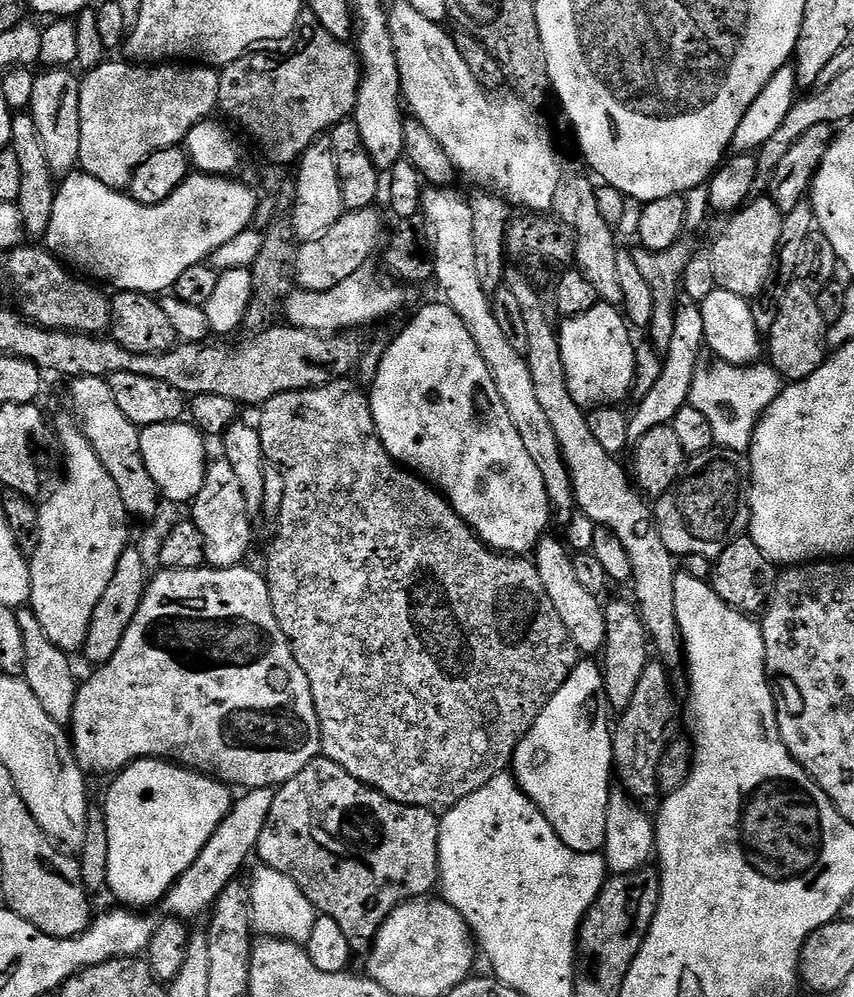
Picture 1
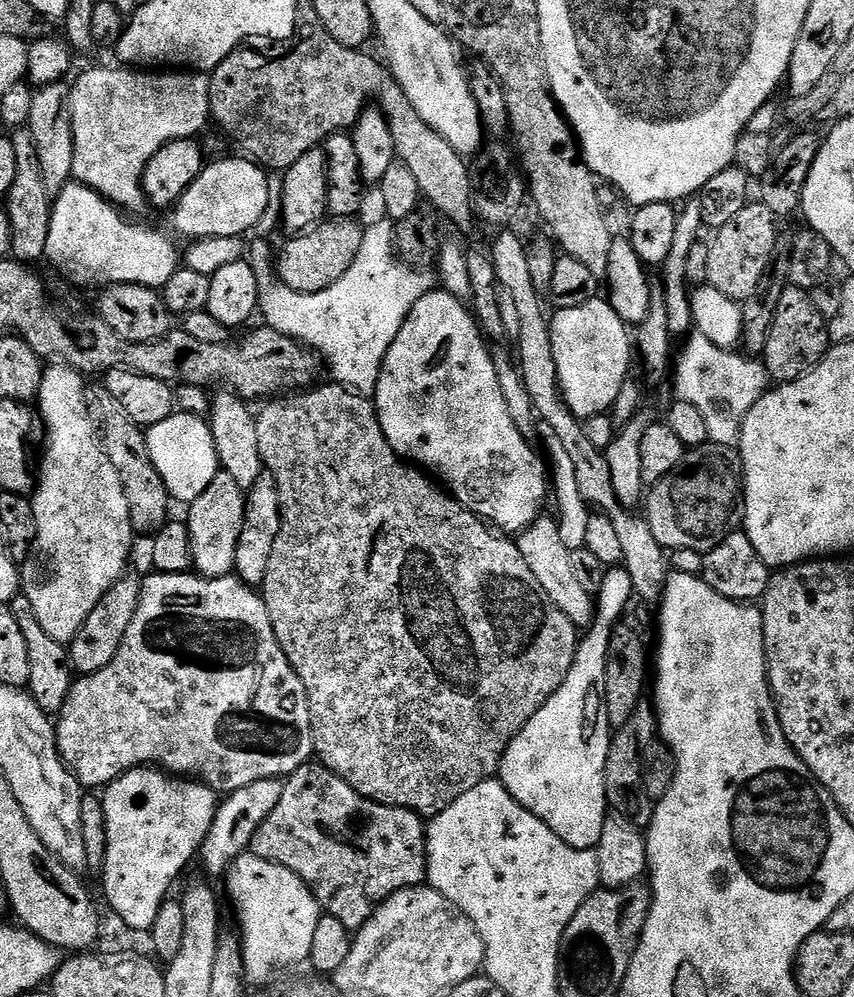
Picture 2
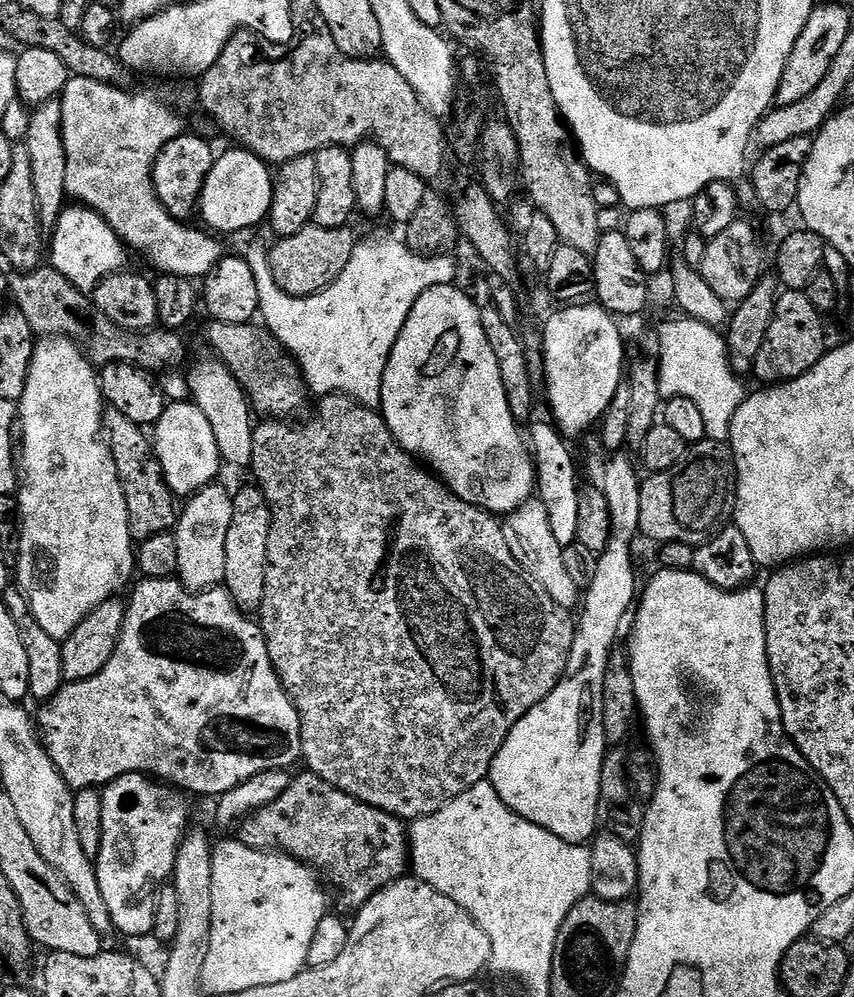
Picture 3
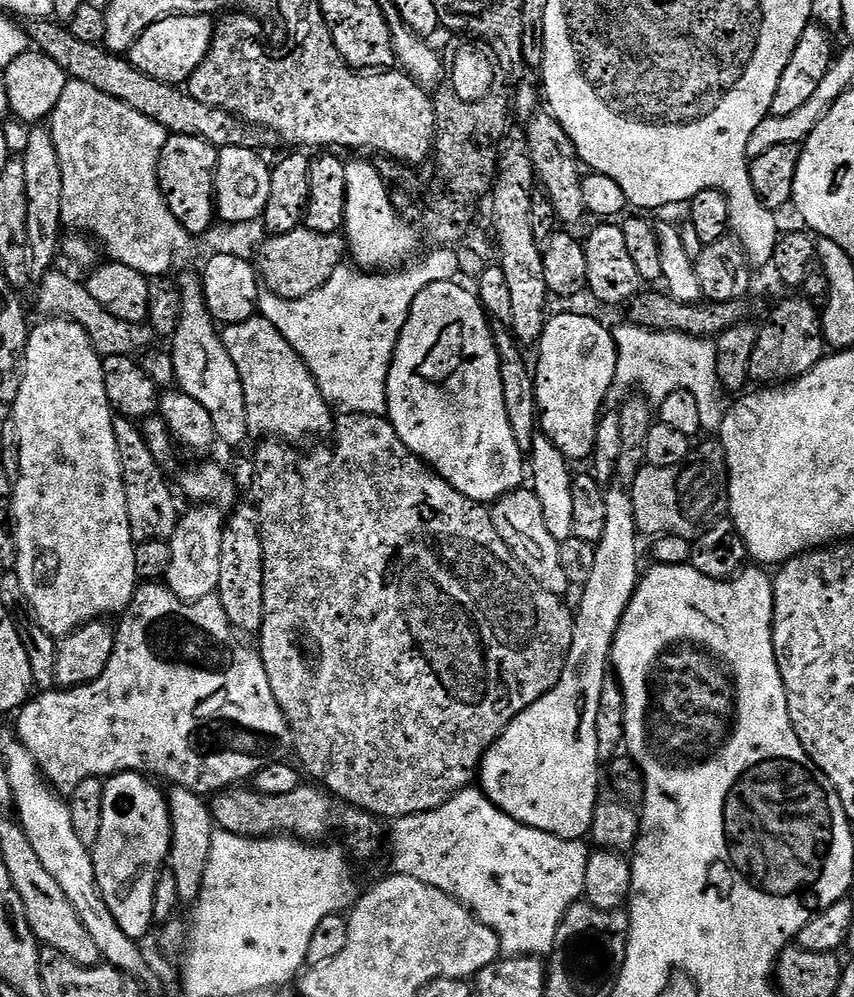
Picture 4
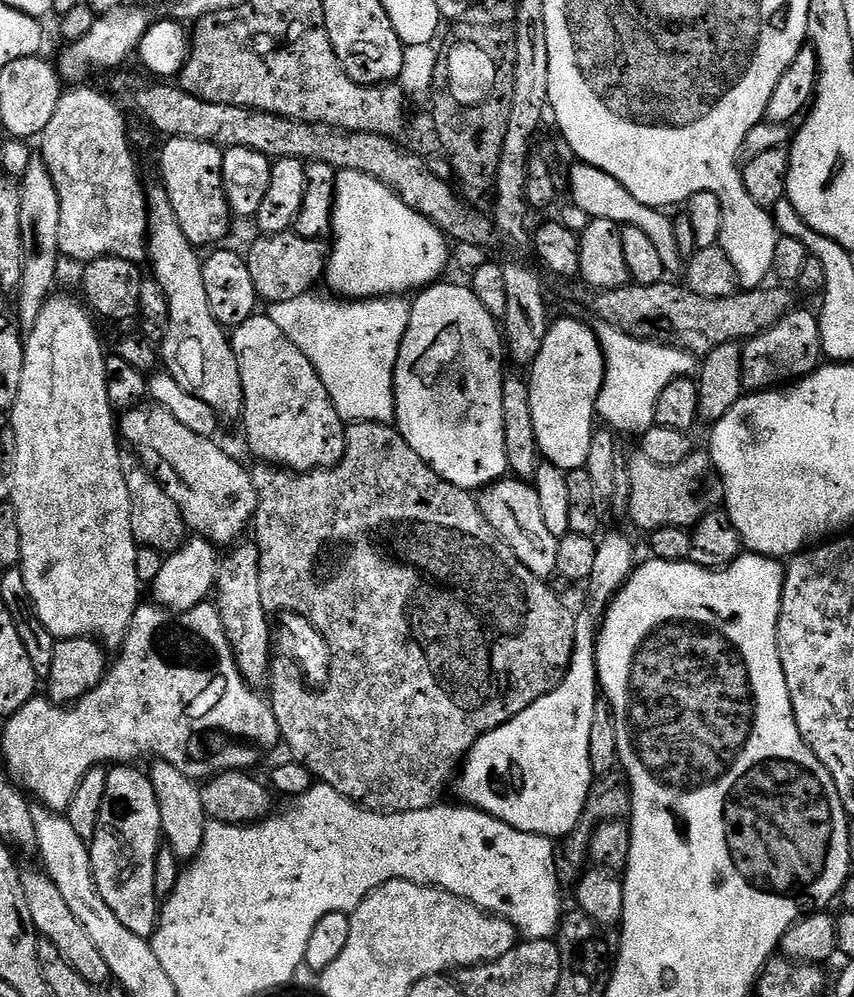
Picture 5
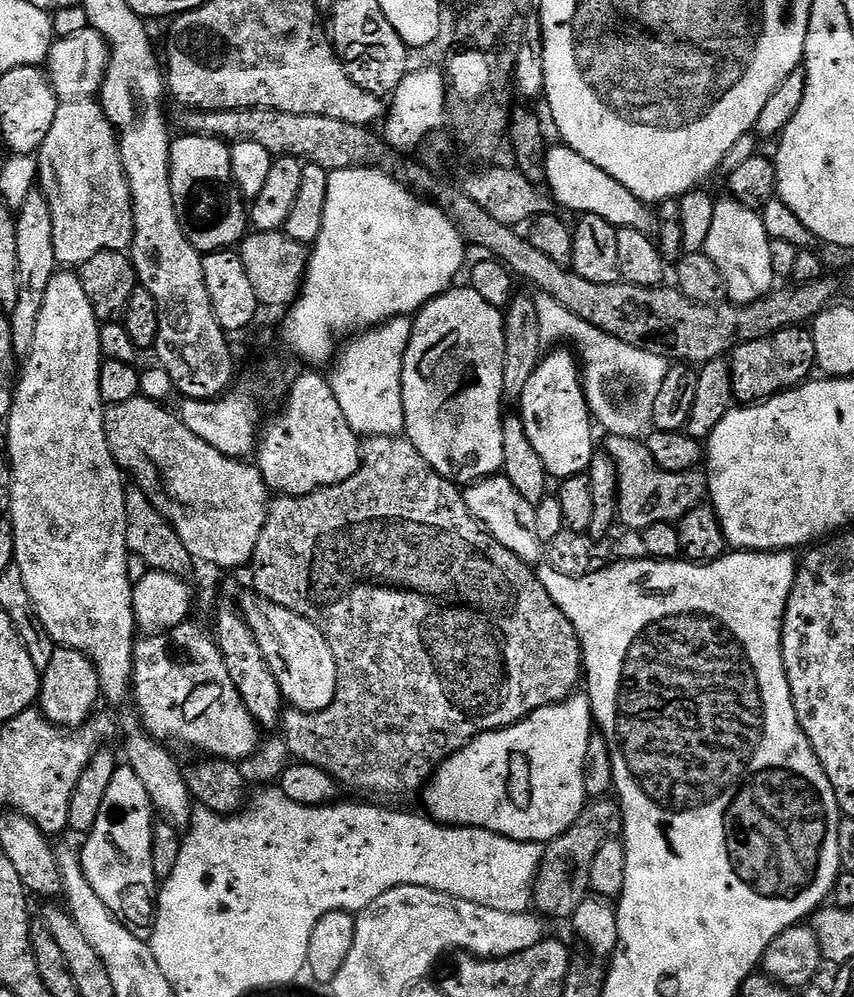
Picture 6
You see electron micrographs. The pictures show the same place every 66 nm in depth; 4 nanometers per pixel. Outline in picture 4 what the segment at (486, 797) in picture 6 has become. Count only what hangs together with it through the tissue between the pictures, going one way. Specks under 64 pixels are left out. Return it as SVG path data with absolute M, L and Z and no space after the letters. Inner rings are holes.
M622 486L609 487L606 498L606 527L594 554L594 571L590 582L582 585L580 605L574 608L574 642L570 642L570 654L562 670L562 678L534 706L522 710L510 722L506 731L490 746L478 769L478 784L490 802L501 808L519 824L554 834L563 840L583 841L591 833L594 810L600 792L602 763L598 758L597 715L601 701L602 684L610 668L612 643L626 606L630 606L642 575L638 539L640 533L634 522L634 504L631 493Z

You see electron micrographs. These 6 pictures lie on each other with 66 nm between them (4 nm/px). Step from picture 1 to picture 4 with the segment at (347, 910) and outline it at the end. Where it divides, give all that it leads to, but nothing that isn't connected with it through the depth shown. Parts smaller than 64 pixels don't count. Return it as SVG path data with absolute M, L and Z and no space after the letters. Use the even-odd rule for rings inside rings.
M244 786L225 788L211 797L212 823L221 832L238 834L251 840L291 834L297 840L320 842L331 828L337 828L344 835L343 843L353 857L356 855L360 860L370 859L380 848L381 821L371 812L362 812L359 808L353 808L351 804L336 803L327 791L316 786L311 787L301 786L290 794L273 796L263 796L255 790L247 792L244 789L247 787Z

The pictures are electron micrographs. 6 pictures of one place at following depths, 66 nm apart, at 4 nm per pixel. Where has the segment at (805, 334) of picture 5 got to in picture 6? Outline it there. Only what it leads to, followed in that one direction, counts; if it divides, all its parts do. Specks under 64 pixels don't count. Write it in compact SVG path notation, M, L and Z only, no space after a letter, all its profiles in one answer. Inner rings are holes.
M807 327L783 328L766 338L746 342L730 354L732 394L741 405L759 404L790 388L797 388L813 375L816 368L816 347Z

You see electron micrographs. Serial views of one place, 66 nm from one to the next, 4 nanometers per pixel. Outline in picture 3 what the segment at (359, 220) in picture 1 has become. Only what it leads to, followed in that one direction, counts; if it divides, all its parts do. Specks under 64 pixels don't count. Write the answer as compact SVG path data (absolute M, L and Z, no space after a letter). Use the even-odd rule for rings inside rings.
M313 222L298 230L298 234L279 237L268 250L270 274L274 274L274 282L278 282L278 286L291 296L313 296L326 290L336 281L338 274L346 270L354 254L358 236L352 231L351 227L323 228Z

